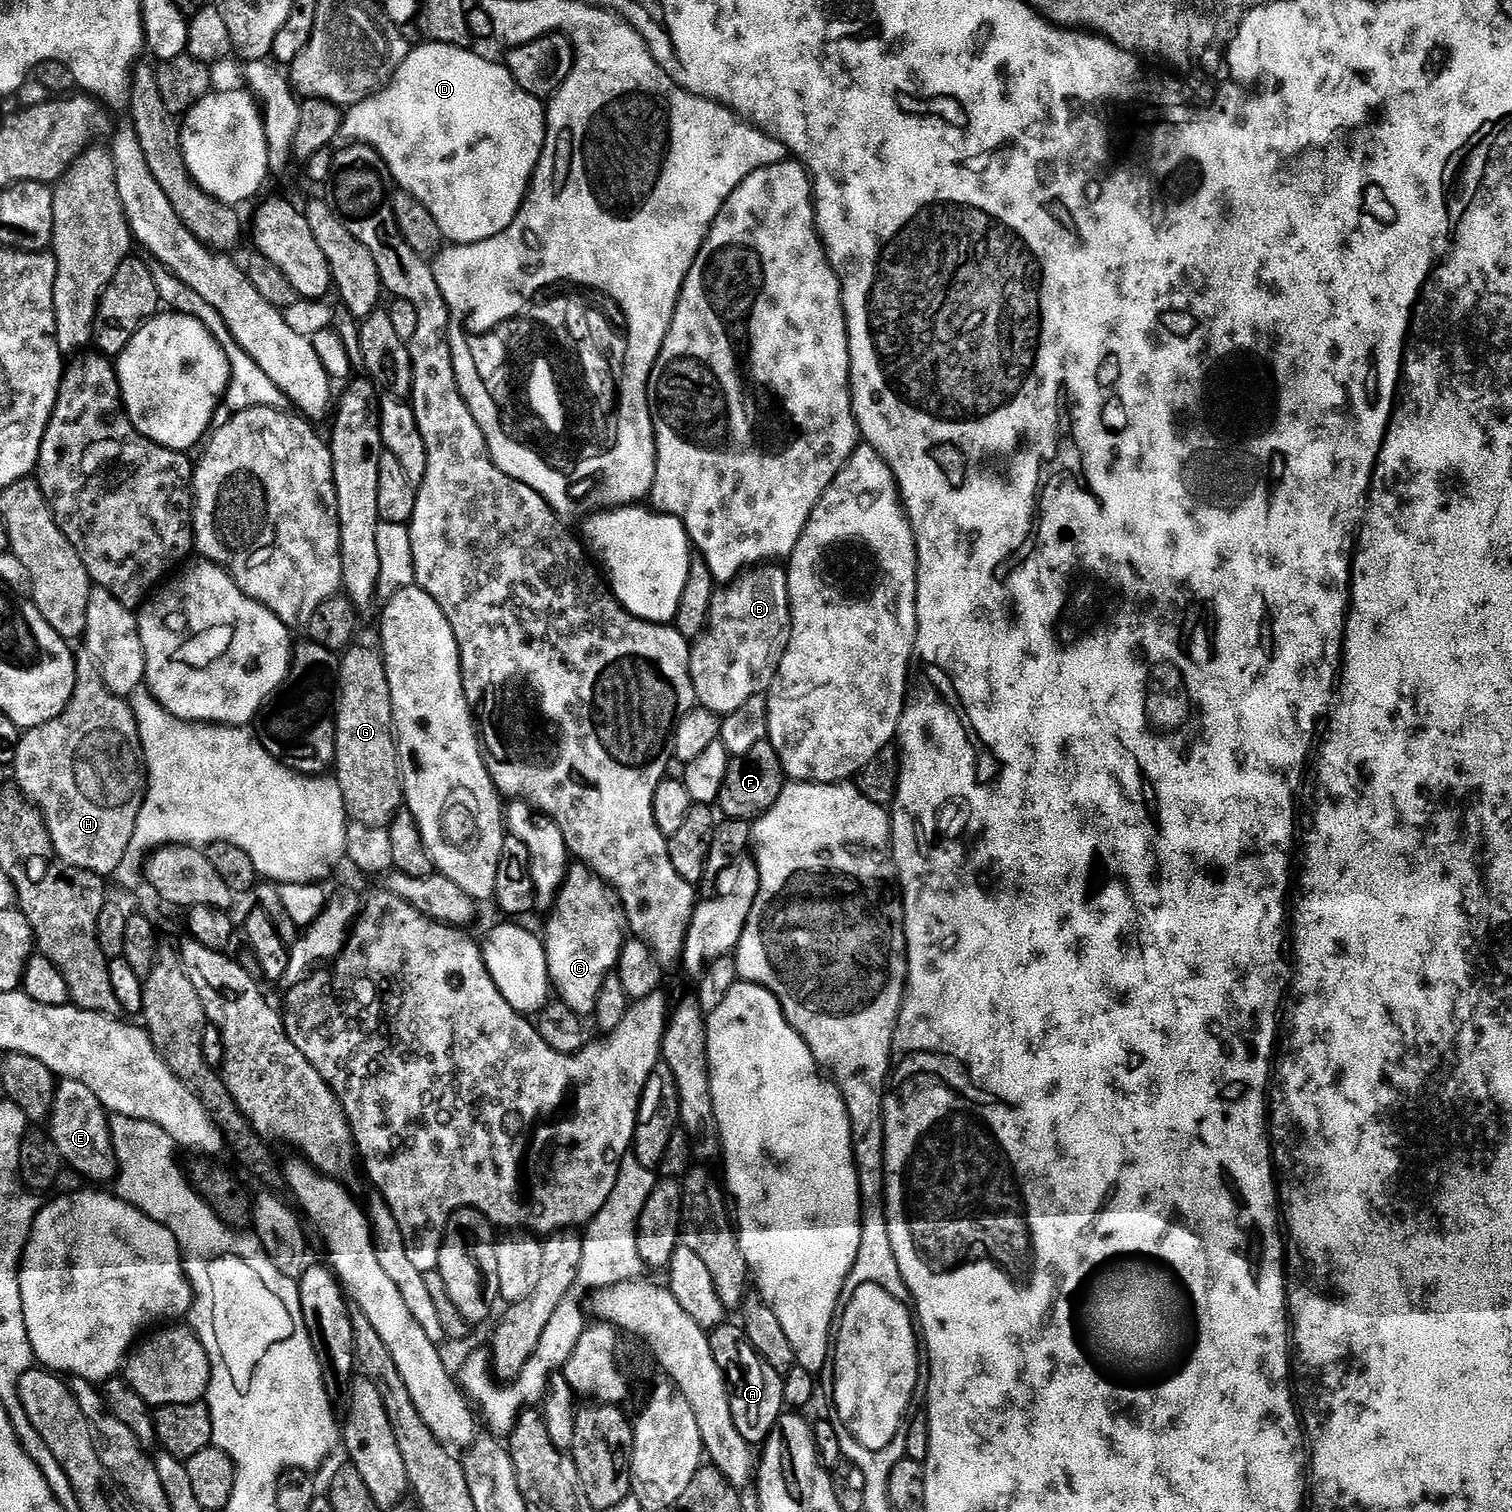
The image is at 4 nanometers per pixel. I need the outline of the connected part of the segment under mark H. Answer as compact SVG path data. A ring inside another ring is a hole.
M87 650L77 651L75 657L76 685L74 686L74 694L70 698L66 710L62 710L62 714L58 718L54 718L37 728L29 728L21 735L14 765L14 784L23 792L25 800L36 805L36 809L43 814L55 859L60 864L69 864L75 868L92 872L96 876L108 878L118 870L122 857L126 854L126 846L130 846L130 838L134 838L134 826L138 826L138 814L142 814L142 802L145 794L148 793L148 767L144 761L142 738L138 734L138 722L132 713L131 703L125 697L116 696L108 689L102 678L102 670L98 666L98 662Z

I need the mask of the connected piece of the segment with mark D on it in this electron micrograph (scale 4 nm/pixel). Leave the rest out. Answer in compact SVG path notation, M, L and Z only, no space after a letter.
M420 42L417 45L409 56L407 53L401 59L392 79L380 91L375 92L373 96L368 96L362 102L351 105L344 112L340 136L343 139L346 138L345 141L348 144L365 144L373 148L386 162L389 177L403 191L414 194L414 198L418 198L418 202L422 202L422 206L426 206L426 210L434 214L434 222L438 222L438 230L442 230L445 241L452 244L473 244L482 242L486 238L494 238L494 234L506 230L506 226L514 222L518 210L524 205L524 198L528 194L528 185L532 183L532 176L536 173L536 167L544 149L544 139L548 133L548 113L545 101L540 100L537 96L526 94L526 90L522 90L518 82L514 82L510 70L503 63L495 64L494 61L472 52L471 47L459 48L453 44L431 42Z

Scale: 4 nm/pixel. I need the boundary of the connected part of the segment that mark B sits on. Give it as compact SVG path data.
M757 566L745 571L712 597L708 626L701 636L691 641L690 678L694 682L696 703L706 711L723 718L734 710L746 706L750 698L764 696L778 674L778 666L786 654L786 646L792 633L792 611L788 573L780 566Z

